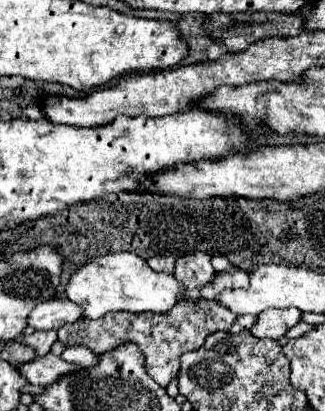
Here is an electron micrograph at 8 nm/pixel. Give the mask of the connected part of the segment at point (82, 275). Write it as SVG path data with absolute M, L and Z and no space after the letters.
M108 253L104 257L96 257L82 265L66 285L66 297L82 309L82 317L86 319L100 319L110 311L166 313L178 303L180 293L182 285L174 275L152 271L136 253Z

